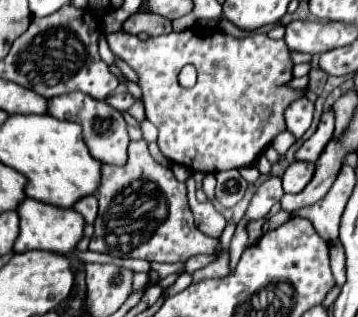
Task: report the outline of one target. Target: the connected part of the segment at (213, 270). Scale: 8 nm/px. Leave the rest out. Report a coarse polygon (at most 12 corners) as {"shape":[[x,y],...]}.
{"shape":[[229,251],[193,273],[193,281],[229,275]]}

